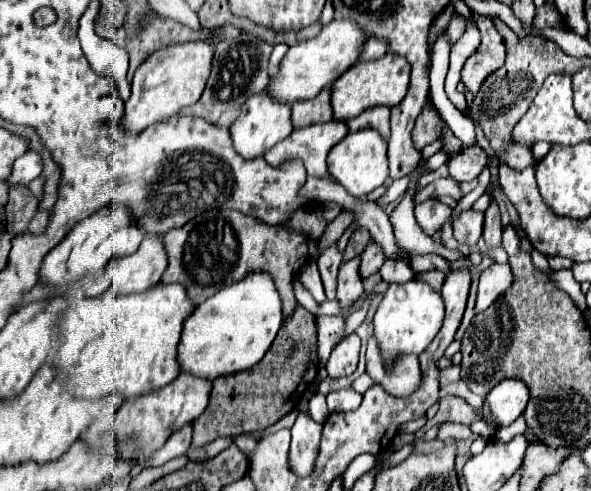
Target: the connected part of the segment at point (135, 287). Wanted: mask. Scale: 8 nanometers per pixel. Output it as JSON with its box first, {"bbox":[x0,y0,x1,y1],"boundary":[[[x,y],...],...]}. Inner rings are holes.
{"bbox":[85,235,167,297],"boundary":[[[147,235],[135,253],[131,253],[127,257],[111,259],[111,263],[107,263],[103,277],[99,277],[91,287],[87,287],[85,295],[97,297],[105,289],[113,289],[117,293],[141,293],[141,291],[147,291],[149,287],[157,285],[161,281],[165,269],[167,269],[167,251],[163,247],[161,235]]]}

